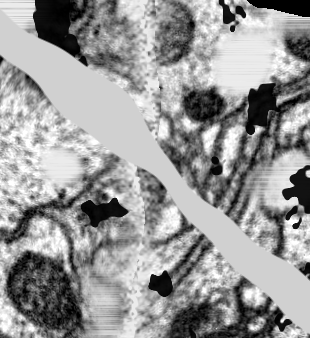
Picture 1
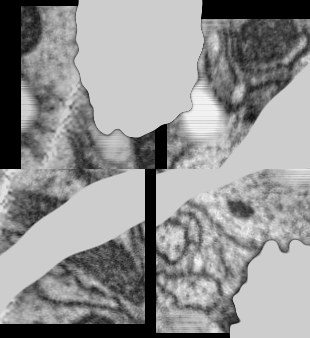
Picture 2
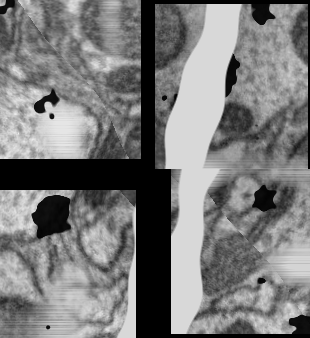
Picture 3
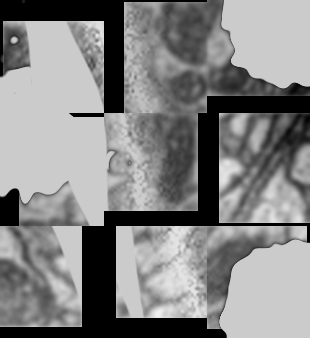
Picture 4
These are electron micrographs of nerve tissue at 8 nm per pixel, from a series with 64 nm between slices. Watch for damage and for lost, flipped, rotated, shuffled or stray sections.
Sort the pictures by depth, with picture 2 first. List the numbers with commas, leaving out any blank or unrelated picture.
2, 3, 4, 1

